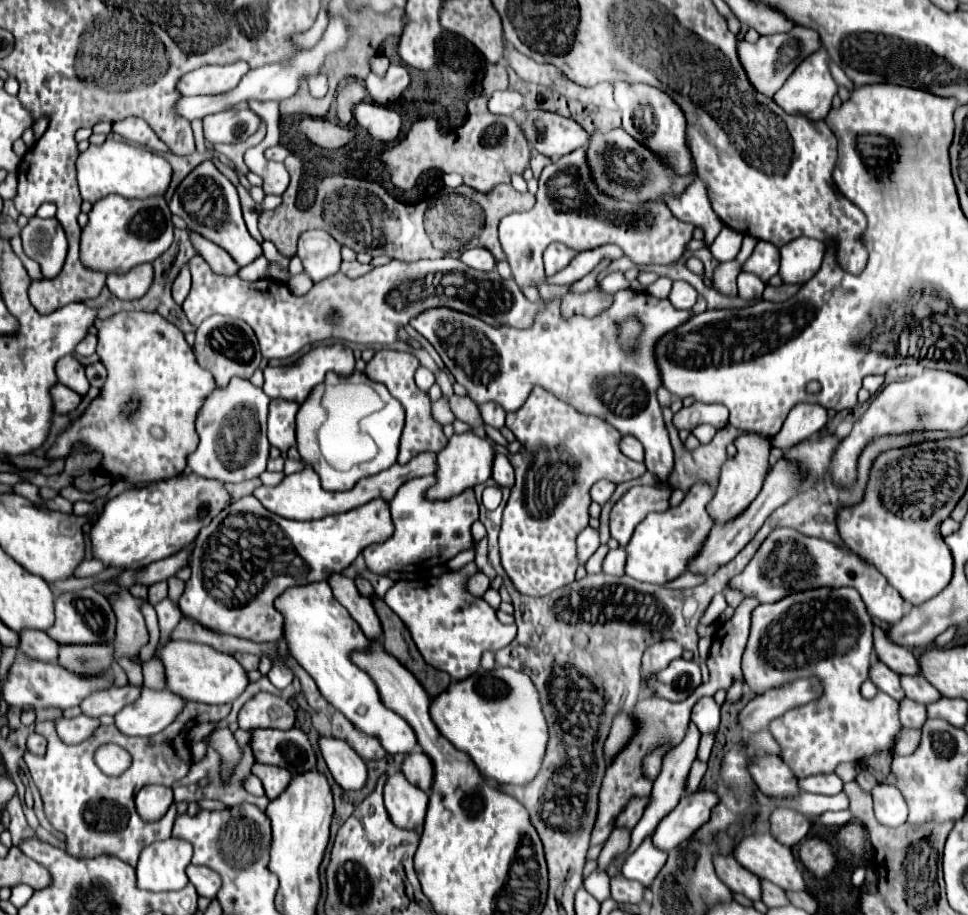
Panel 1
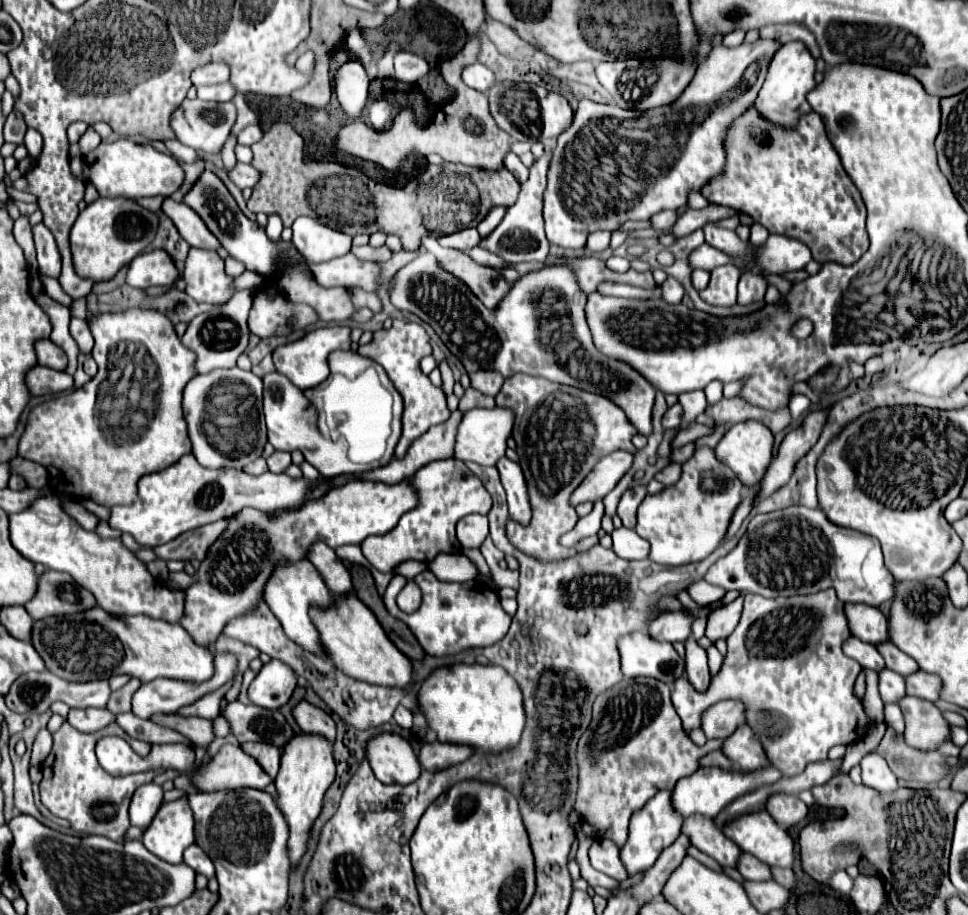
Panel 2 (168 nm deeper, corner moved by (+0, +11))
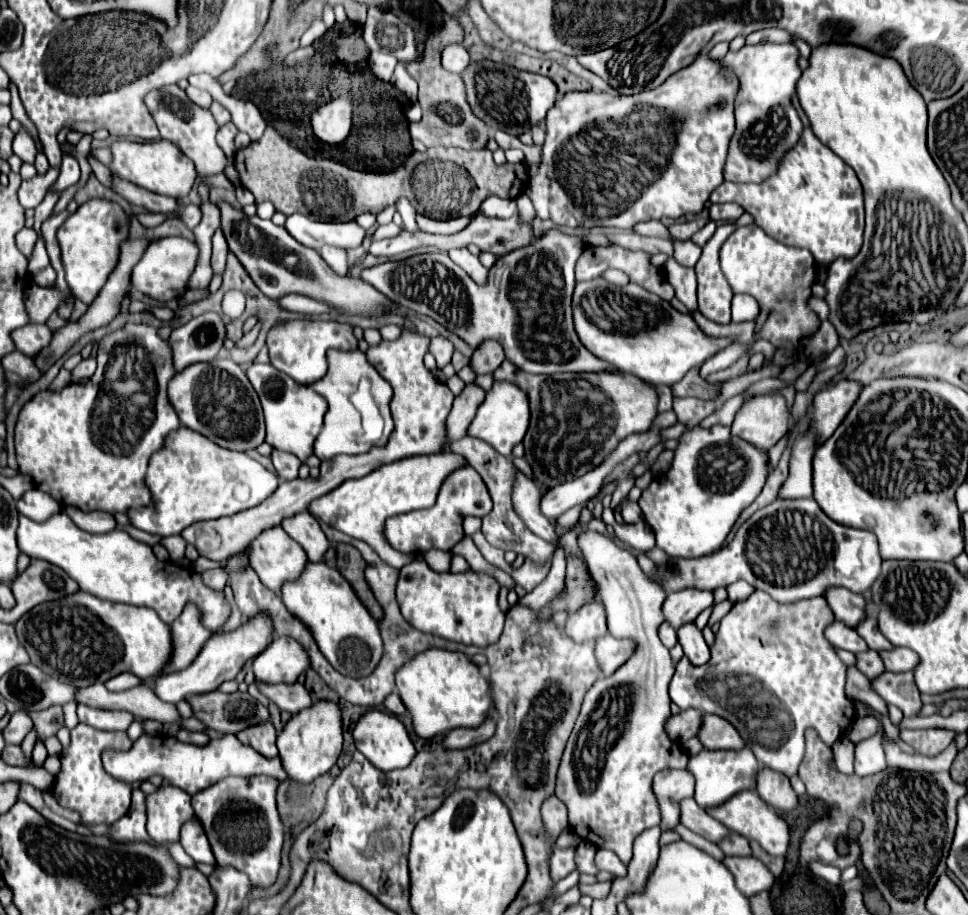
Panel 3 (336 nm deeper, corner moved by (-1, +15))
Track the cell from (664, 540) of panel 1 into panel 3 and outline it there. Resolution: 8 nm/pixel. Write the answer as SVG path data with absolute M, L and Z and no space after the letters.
M716 424L712 428L694 426L692 430L686 430L680 436L670 470L664 476L656 478L642 492L638 504L642 508L644 520L656 534L658 548L662 548L672 558L698 558L716 552L724 544L740 512L748 508L760 494L760 488L764 486L768 474L770 474L768 454L760 452L760 448L752 448L752 444L748 444L746 440L736 440L736 436L730 434L730 426L722 424Z

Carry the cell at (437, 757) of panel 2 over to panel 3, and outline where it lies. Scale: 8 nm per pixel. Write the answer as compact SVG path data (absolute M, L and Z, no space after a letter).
M494 710L488 712L488 720L480 728L458 728L446 734L444 738L444 748L470 748L476 746L484 740L488 740L496 730L496 720L494 720Z

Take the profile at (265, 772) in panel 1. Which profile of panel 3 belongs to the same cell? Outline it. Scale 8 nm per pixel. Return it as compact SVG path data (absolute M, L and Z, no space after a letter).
M272 722L268 724L256 724L256 728L244 728L244 732L236 734L240 738L242 744L250 744L256 752L260 752L262 756L278 756L278 748L276 748L276 730L272 726Z

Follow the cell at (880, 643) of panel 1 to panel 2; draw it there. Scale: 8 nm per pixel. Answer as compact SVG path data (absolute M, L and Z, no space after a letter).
M845 604L845 614L853 636L869 644L883 644L889 640L889 622L885 614L867 604Z

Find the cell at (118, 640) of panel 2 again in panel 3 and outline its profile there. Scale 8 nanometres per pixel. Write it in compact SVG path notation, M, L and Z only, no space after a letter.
M82 590L60 600L38 604L14 628L32 664L48 672L48 676L56 676L76 688L92 686L96 680L106 682L120 672L132 672L142 680L154 678L166 666L172 652L170 626L154 610L106 602Z

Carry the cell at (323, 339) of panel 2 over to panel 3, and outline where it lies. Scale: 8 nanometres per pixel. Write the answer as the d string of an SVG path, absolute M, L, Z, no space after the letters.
M284 320L284 322L276 322L270 328L266 336L266 346L270 352L270 364L274 368L288 374L298 384L314 384L328 370L326 352L330 348L356 350L358 340L354 338L350 324L322 322L322 320Z

